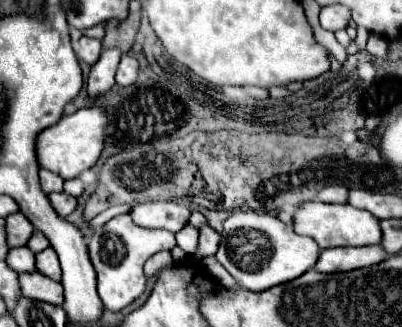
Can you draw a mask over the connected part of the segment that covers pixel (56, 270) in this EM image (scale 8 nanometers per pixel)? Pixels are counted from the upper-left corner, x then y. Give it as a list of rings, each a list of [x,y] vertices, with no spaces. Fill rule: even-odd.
[[[48,247],[42,253],[36,255],[36,269],[48,277],[52,277],[54,281],[62,279],[62,269],[58,265],[58,255],[54,255],[54,249]]]

